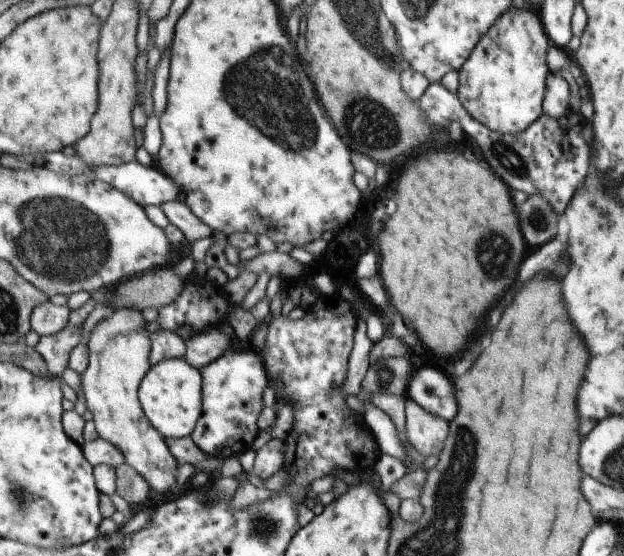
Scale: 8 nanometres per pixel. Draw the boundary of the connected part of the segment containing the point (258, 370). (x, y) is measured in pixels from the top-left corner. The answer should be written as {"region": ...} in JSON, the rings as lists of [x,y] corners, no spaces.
{"region":[[[252,347],[223,354],[201,369],[204,373],[204,415],[192,437],[195,444],[214,458],[238,458],[253,448],[259,433],[257,418],[263,408],[263,392],[271,386],[265,360]]]}

